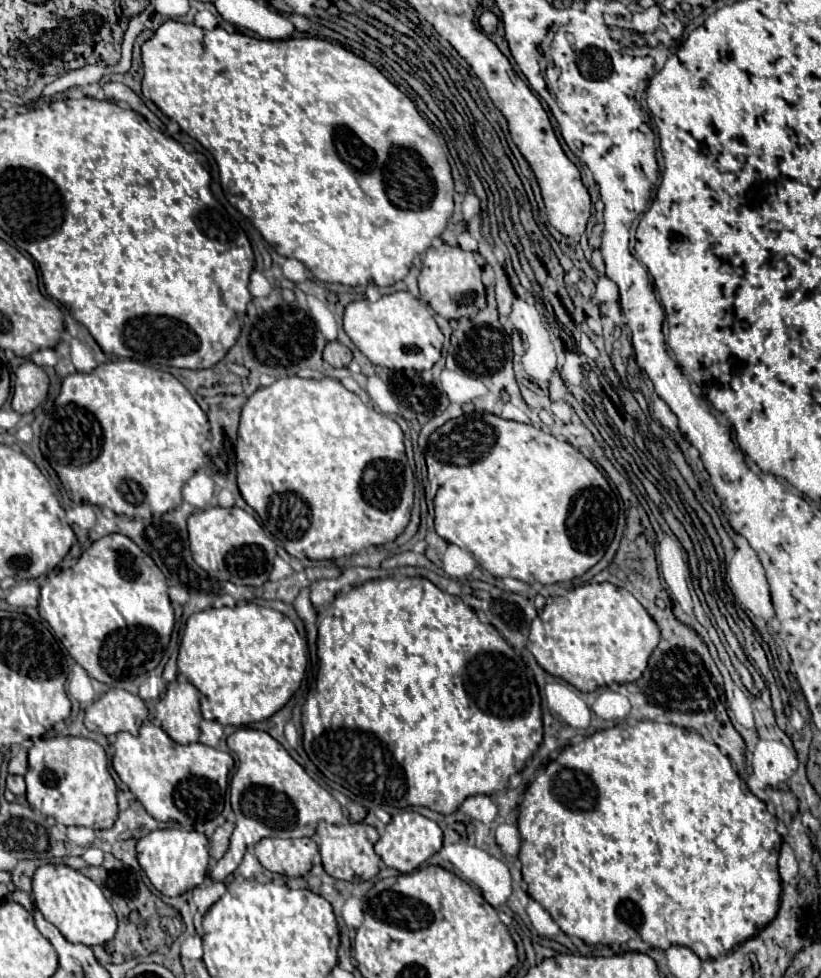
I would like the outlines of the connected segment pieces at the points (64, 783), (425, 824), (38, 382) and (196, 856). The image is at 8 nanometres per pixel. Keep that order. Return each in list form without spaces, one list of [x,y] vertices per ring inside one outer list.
[[[55,736],[31,744],[25,782],[29,806],[43,816],[53,816],[63,826],[105,830],[117,820],[117,786],[109,774],[107,754],[95,740]]]
[[[408,808],[399,811],[399,814],[391,818],[391,822],[385,828],[385,834],[375,844],[375,852],[389,868],[399,870],[401,874],[409,874],[415,868],[419,868],[427,858],[431,858],[435,852],[439,852],[441,844],[443,844],[441,828],[433,820]]]
[[[23,362],[15,372],[13,410],[17,414],[29,414],[45,402],[49,378],[43,368],[33,362]]]
[[[158,829],[137,842],[137,860],[161,894],[179,896],[205,882],[209,866],[209,840],[204,833],[196,830]]]

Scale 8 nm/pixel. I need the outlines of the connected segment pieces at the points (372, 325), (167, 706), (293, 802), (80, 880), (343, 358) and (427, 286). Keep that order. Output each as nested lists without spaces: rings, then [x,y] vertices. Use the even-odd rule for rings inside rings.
[[[409,292],[381,296],[377,302],[357,300],[345,308],[347,336],[373,364],[393,370],[429,370],[441,358],[443,334],[429,308]]]
[[[171,682],[167,694],[156,705],[155,720],[161,720],[162,728],[171,740],[179,744],[191,744],[199,740],[199,690],[189,682]]]
[[[239,728],[227,736],[227,746],[239,758],[237,772],[231,778],[231,806],[236,825],[230,838],[229,852],[211,866],[209,878],[223,882],[235,872],[247,849],[246,842],[257,843],[261,838],[303,838],[313,836],[321,820],[341,824],[343,812],[339,802],[317,783],[267,732]]]
[[[65,864],[41,866],[33,876],[31,896],[37,902],[37,908],[41,910],[45,920],[57,926],[57,930],[73,944],[85,946],[105,944],[117,932],[117,916],[109,900],[103,896],[101,888],[93,880]]]
[[[327,342],[323,350],[323,360],[329,362],[333,368],[345,368],[351,362],[351,350],[341,342]]]
[[[443,244],[425,252],[423,268],[419,274],[419,290],[421,300],[425,300],[439,316],[447,320],[473,318],[481,308],[485,308],[485,286],[481,282],[481,268],[475,262],[475,254],[465,252],[459,246]]]

